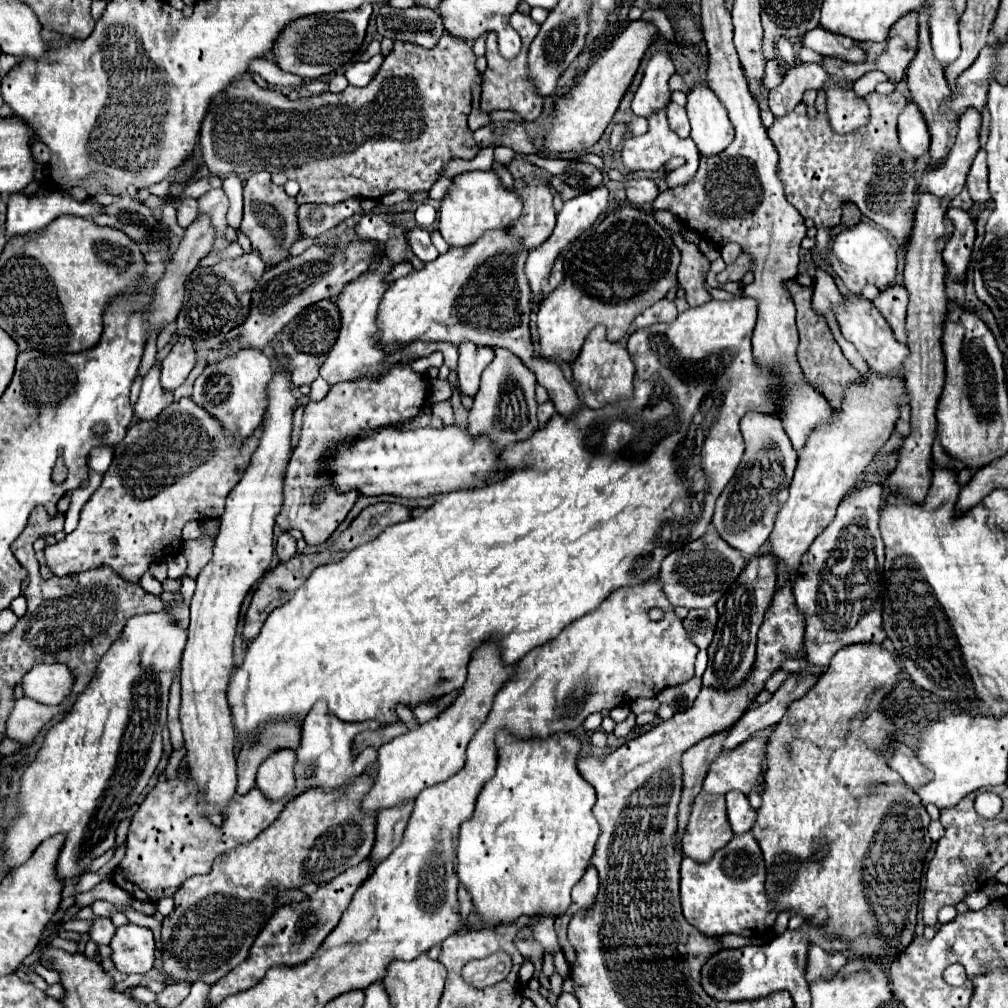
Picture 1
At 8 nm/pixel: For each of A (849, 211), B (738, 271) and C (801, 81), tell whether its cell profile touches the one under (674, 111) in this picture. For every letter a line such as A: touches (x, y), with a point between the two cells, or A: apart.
A: apart
B: apart
C: apart

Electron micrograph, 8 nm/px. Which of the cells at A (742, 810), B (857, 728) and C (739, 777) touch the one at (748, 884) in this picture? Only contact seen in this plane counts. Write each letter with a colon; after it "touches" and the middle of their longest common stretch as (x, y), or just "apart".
A: touches (742, 833)
B: touches (765, 869)
C: apart

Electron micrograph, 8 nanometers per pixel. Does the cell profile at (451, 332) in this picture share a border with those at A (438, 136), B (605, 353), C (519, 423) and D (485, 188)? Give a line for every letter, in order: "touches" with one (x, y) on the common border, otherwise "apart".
A: apart
B: touches (575, 392)
C: touches (519, 359)
D: touches (480, 237)

